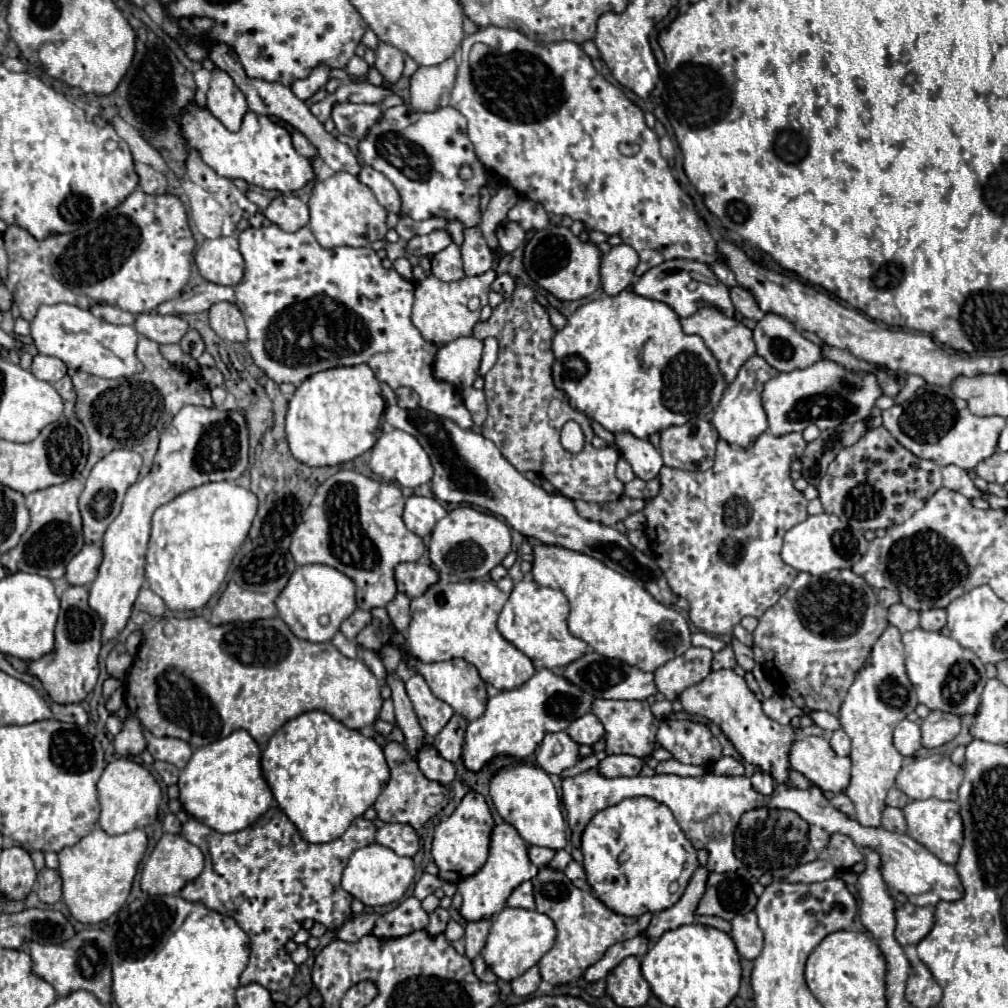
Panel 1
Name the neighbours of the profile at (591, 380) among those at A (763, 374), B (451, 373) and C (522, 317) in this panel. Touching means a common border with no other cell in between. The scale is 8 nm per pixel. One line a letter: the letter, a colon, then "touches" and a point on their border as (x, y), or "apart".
A: touches (719, 401)
B: apart
C: touches (560, 388)

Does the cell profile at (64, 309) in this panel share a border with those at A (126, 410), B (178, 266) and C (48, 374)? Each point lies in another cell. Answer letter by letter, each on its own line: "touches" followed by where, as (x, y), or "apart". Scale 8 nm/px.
A: touches (101, 376)
B: touches (56, 304)
C: touches (54, 356)

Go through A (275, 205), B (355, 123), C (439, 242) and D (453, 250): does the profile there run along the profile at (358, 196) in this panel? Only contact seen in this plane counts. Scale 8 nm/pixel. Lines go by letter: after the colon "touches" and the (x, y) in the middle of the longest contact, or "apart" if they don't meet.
A: touches (308, 213)
B: apart
C: apart
D: apart

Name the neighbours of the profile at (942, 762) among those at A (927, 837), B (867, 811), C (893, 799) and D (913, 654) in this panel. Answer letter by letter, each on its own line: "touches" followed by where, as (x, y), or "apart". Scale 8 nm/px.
A: touches (935, 798)
B: touches (898, 772)
C: touches (903, 792)
D: apart

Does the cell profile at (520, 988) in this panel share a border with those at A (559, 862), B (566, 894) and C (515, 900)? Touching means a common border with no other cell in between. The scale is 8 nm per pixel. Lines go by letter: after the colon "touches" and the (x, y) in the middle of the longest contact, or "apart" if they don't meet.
A: apart
B: touches (539, 972)
C: apart

